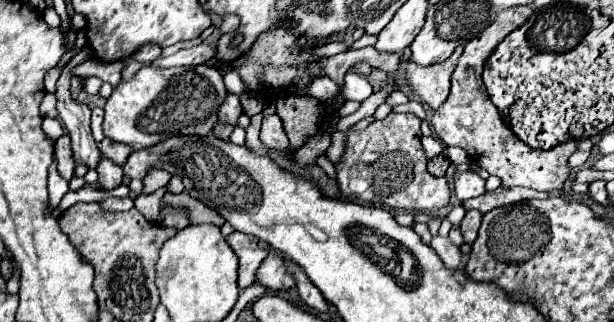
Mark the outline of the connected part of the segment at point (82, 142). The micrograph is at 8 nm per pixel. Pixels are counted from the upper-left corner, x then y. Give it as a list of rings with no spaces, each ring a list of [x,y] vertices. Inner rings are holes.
[[[83,47],[75,57],[64,67],[58,83],[56,83],[56,109],[62,125],[66,127],[70,139],[72,139],[72,151],[74,161],[84,163],[88,167],[96,167],[100,161],[100,151],[92,139],[90,131],[90,107],[74,101],[70,97],[70,71],[72,67],[84,63],[90,58],[89,49]]]

